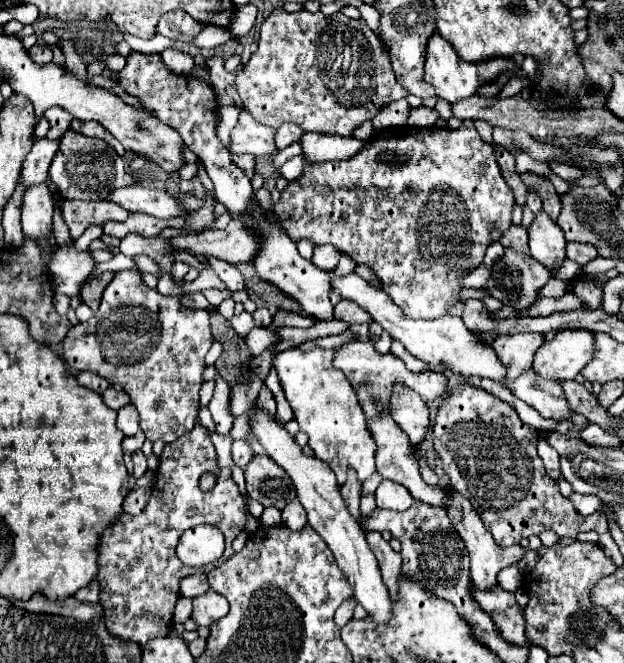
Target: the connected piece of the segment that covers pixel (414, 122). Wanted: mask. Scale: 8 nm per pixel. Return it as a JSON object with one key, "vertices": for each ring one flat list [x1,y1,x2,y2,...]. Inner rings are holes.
{"vertices":[[420,106,411,108,406,125,410,126,410,128,432,128,437,120,440,120,438,112,435,112,433,108]]}

